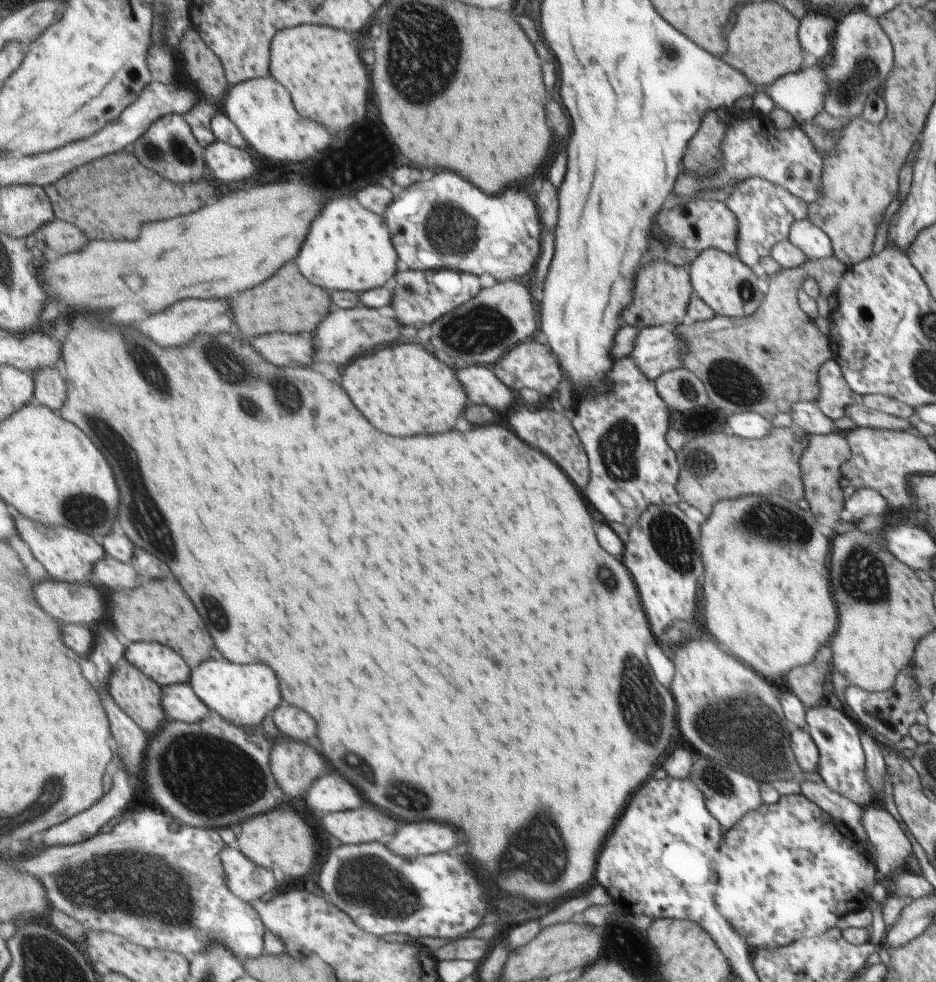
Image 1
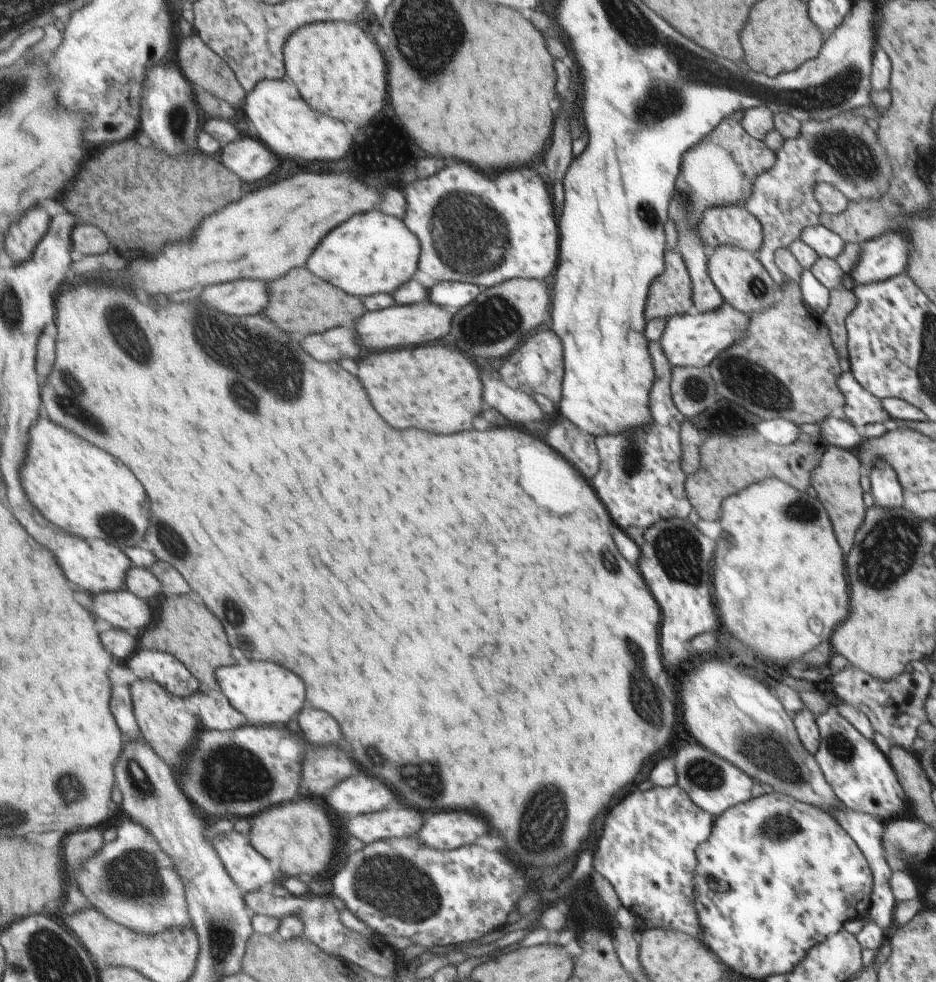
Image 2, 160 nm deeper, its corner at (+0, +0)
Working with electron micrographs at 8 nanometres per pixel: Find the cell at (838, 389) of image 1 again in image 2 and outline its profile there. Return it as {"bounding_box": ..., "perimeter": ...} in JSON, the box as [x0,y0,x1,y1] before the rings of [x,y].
{"bounding_box":[837,372,891,429],"perimeter":[[[841,372],[837,386],[845,396],[845,404],[838,411],[856,429],[862,429],[868,422],[884,423],[891,420],[890,414],[882,407],[881,401],[865,390],[850,372]]]}

